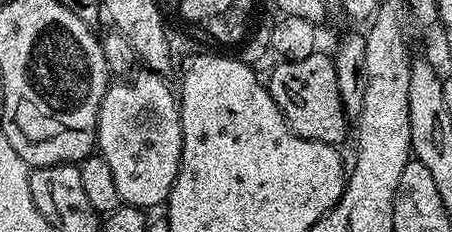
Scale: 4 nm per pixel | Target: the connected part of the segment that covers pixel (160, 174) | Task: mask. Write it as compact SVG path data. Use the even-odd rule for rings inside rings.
M140 69L126 80L112 81L99 105L97 150L113 172L120 203L128 206L162 207L173 180L177 180L183 143L179 104L176 91L172 87L170 90L163 78L166 77Z

